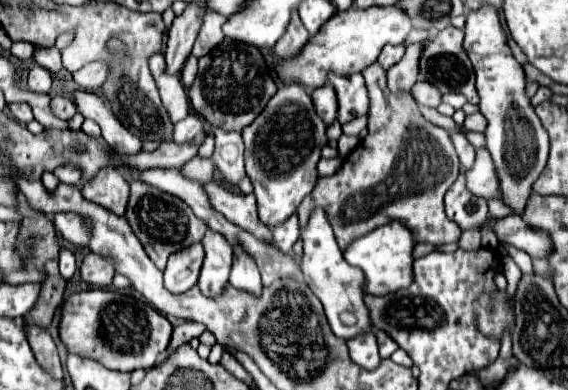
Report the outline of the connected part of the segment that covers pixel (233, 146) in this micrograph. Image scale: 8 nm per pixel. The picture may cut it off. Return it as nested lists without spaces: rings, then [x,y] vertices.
[[[210,125],[210,133],[216,137],[216,151],[212,161],[216,169],[226,177],[228,183],[236,185],[244,173],[244,141],[238,131],[226,131],[222,127]]]

